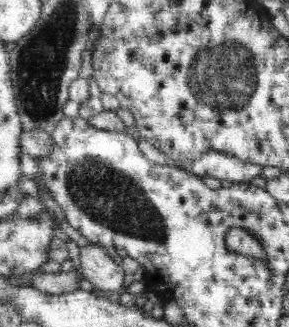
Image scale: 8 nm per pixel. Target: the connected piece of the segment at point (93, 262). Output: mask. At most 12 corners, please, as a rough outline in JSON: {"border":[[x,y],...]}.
{"border":[[81,248],[82,275],[95,288],[117,293],[125,273],[112,251]]}

